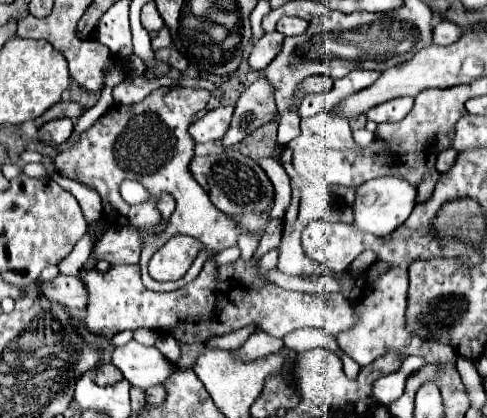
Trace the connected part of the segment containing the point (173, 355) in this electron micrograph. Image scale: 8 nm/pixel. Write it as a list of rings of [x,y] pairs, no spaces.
[[[156,339],[156,349],[168,357],[172,363],[178,363],[180,359],[180,345],[176,339]]]

